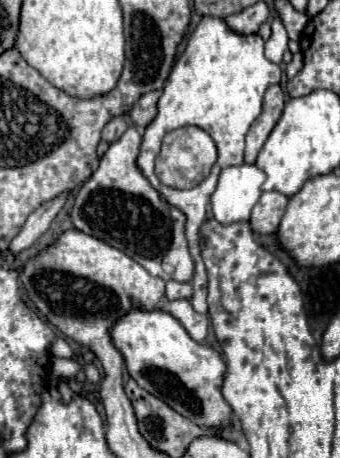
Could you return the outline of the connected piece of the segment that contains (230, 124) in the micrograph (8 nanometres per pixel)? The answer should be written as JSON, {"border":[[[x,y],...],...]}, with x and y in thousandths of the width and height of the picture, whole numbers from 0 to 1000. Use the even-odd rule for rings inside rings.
{"border":[[[603,35],[585,48],[585,57],[574,61],[574,70],[562,74],[544,114],[526,122],[526,131],[503,148],[479,205],[462,223],[462,253],[426,279],[409,341],[403,341],[409,371],[432,384],[444,406],[503,450],[526,454],[550,472],[544,515],[556,528],[562,563],[574,572],[574,603],[562,611],[562,620],[568,620],[562,664],[579,681],[609,681],[609,598],[603,598],[603,581],[591,572],[591,546],[597,546],[591,493],[609,485],[615,428],[632,415],[650,367],[715,358],[721,293],[726,293],[732,275],[750,266],[750,258],[768,249],[768,223],[774,223],[779,197],[797,183],[815,183],[826,170],[826,148],[779,127],[774,96],[779,92],[762,74],[732,74],[732,79],[697,74],[697,70],[674,66],[650,39]],[[538,275],[597,279],[626,301],[632,319],[644,323],[644,345],[638,345],[621,380],[562,415],[521,415],[521,410],[479,406],[450,376],[450,349],[474,323],[479,297],[491,288],[538,279]]]}

